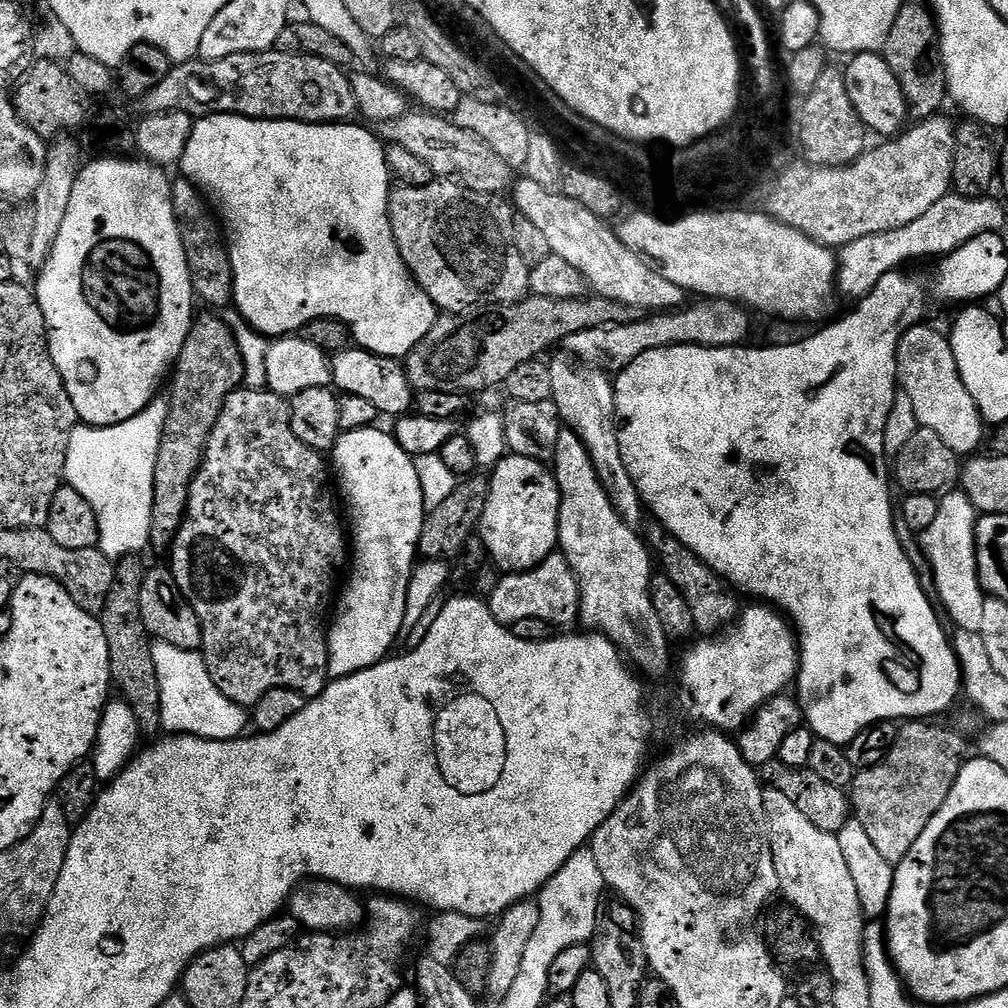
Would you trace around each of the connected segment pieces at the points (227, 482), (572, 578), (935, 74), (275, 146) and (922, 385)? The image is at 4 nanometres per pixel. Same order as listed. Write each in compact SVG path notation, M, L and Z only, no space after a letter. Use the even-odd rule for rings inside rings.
M244 386L229 394L220 407L216 425L208 435L208 444L205 445L202 453L200 471L188 488L188 511L184 513L184 520L176 531L176 539L170 549L172 555L170 571L176 580L181 597L192 607L194 614L200 620L204 639L202 655L214 678L214 686L218 686L218 690L222 690L222 694L226 694L226 698L230 698L230 702L235 704L251 706L258 702L258 698L262 698L262 694L279 688L289 688L305 698L321 696L330 683L326 621L329 619L330 609L338 592L336 579L339 578L340 571L342 576L350 556L350 544L346 539L346 528L342 523L341 513L340 516L336 513L336 504L332 501L334 488L333 485L332 488L328 485L330 468L326 460L324 465L324 460L325 457L321 453L306 446L306 442L302 442L294 434L289 405L281 397L275 392L267 390L259 392L256 388Z
M562 554L547 556L537 568L529 572L513 572L499 577L497 588L487 597L486 603L492 610L492 617L499 624L511 626L523 619L545 620L550 625L568 624L579 615L580 587L576 575Z
M901 3L898 18L894 18L894 26L890 26L890 34L886 38L882 49L885 62L894 70L894 78L902 86L904 101L910 105L913 113L917 112L917 117L927 118L937 111L936 108L948 96L948 79L944 77L944 63L940 60L940 42L938 39L938 25L933 13L927 7L920 4Z
M206 116L197 119L192 125L192 133L186 142L186 150L182 154L178 165L179 171L182 170L183 179L190 181L196 185L201 193L206 197L207 203L218 213L219 223L222 225L223 235L226 237L226 247L228 257L232 263L232 298L234 308L240 311L240 316L246 323L252 324L252 328L256 332L261 332L267 338L283 338L289 334L299 333L300 329L308 325L312 320L337 320L347 326L351 339L355 341L359 347L373 352L375 356L390 356L393 358L407 357L408 353L414 350L414 346L418 346L418 342L422 342L422 338L431 336L438 323L438 309L436 303L430 299L424 291L420 289L420 284L412 276L412 271L404 267L404 259L396 245L396 239L392 233L390 226L390 218L388 217L388 193L390 191L390 173L388 171L388 154L385 145L382 143L379 135L375 131L372 132L368 128L359 128L356 122L337 122L335 124L303 124L297 120L252 120L249 116Z
M917 326L904 333L900 338L900 345L896 351L896 375L899 387L910 398L914 404L914 414L918 414L918 422L922 428L929 428L950 446L958 454L972 454L977 451L980 439L984 436L986 424L981 419L979 411L975 407L975 402L970 394L960 384L959 370L956 369L954 354L951 350L951 342L944 332L935 332L932 328Z

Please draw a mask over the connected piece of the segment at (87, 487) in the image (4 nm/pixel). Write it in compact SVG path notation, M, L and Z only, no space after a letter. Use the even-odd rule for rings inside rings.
M157 398L126 422L111 424L109 428L78 426L70 434L68 453L64 459L64 480L67 487L73 488L92 507L100 531L99 547L113 562L120 562L123 556L132 556L149 547L154 506L154 466L158 462L160 439L167 421L168 401Z

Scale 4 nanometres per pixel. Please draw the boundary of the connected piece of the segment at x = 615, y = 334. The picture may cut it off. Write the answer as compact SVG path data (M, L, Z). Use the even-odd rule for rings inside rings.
M711 298L701 299L700 304L689 303L683 310L673 310L649 315L647 318L629 324L612 324L609 328L595 328L594 330L582 330L582 334L574 334L568 337L566 347L577 361L585 365L607 366L612 364L613 373L619 374L634 358L642 358L655 348L669 348L670 346L702 346L703 348L734 348L745 343L744 340L752 332L753 313L745 308L743 304L736 304L733 300L714 300Z

